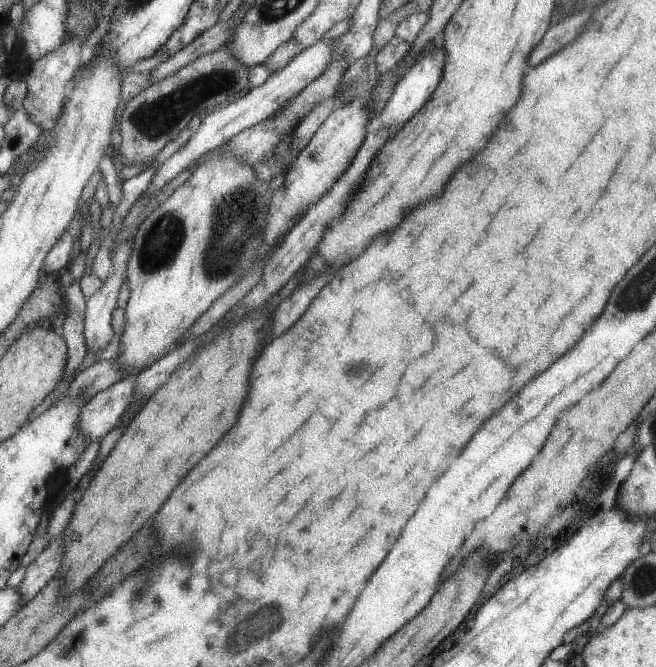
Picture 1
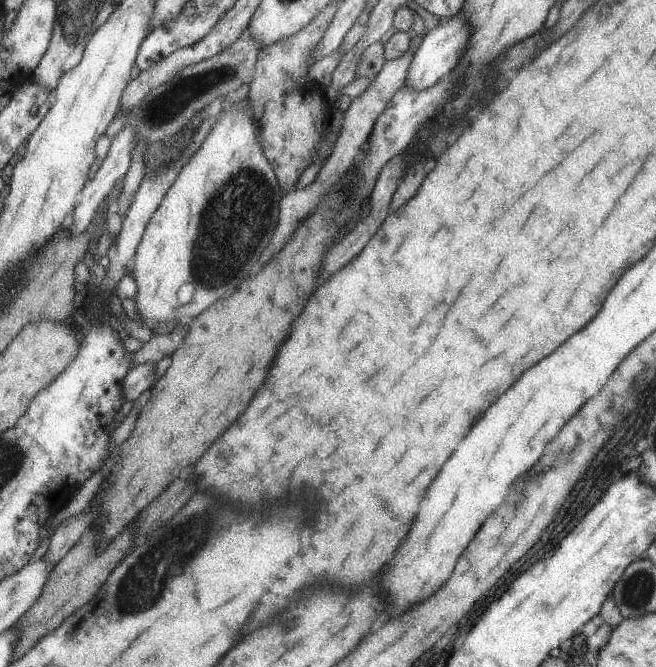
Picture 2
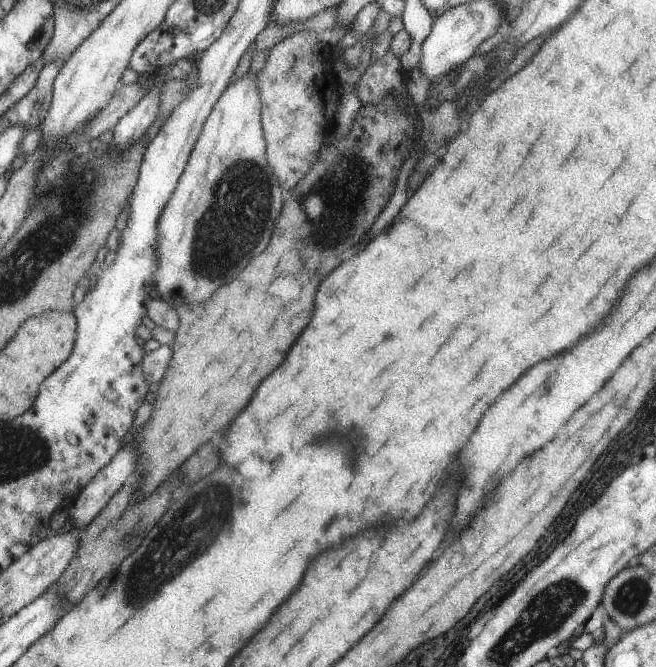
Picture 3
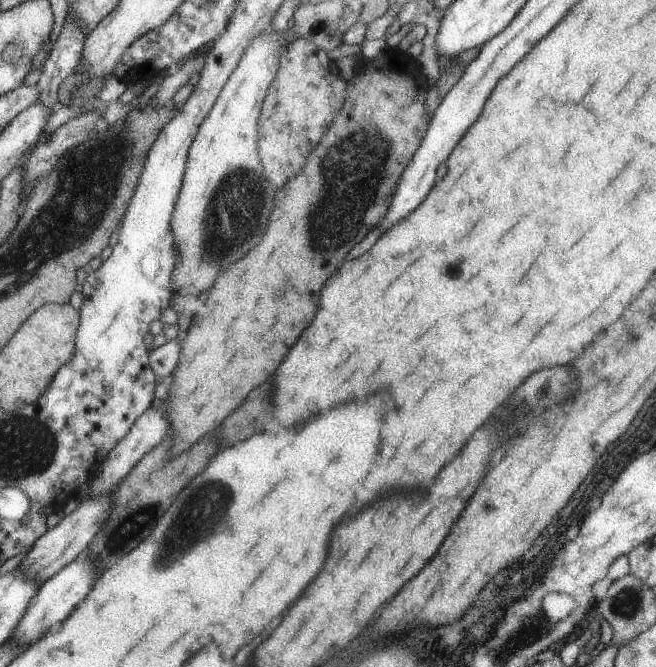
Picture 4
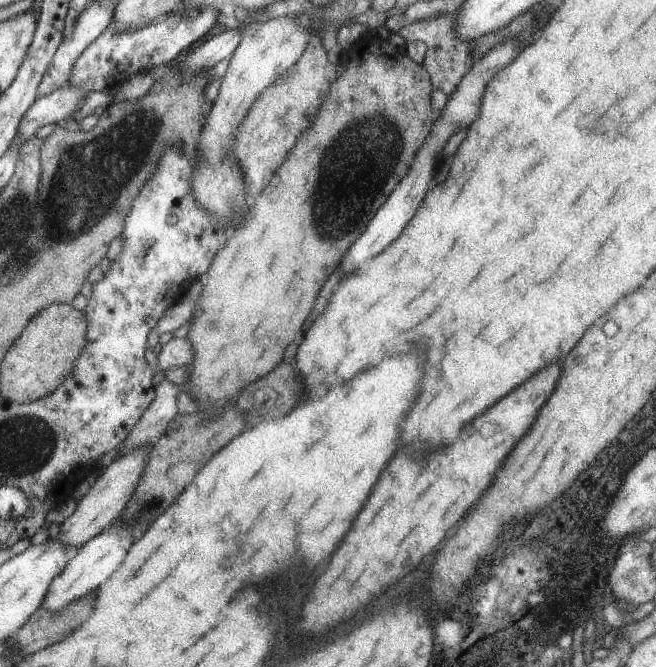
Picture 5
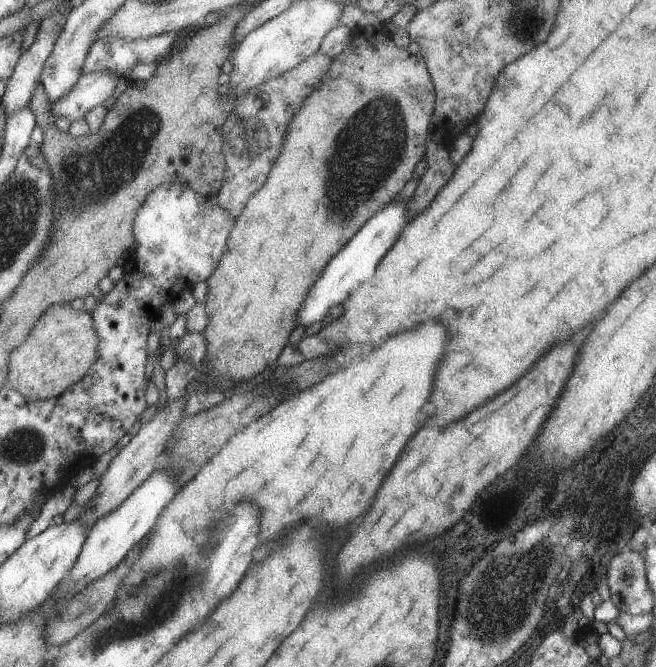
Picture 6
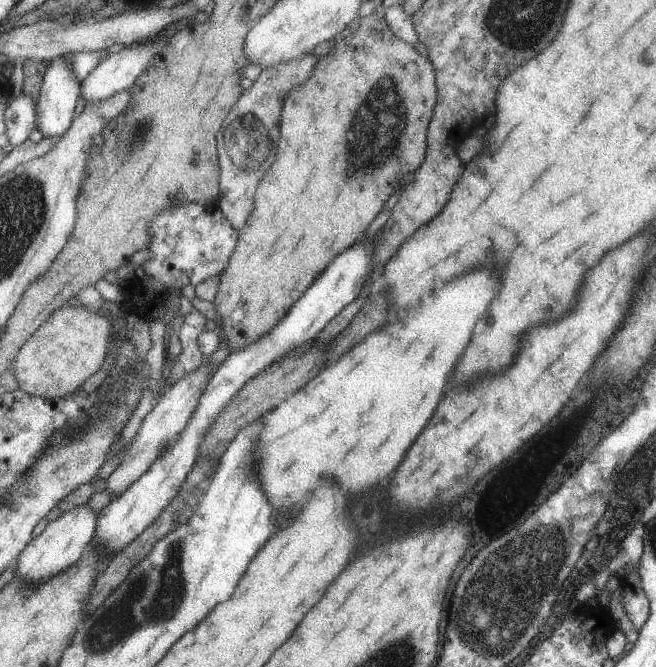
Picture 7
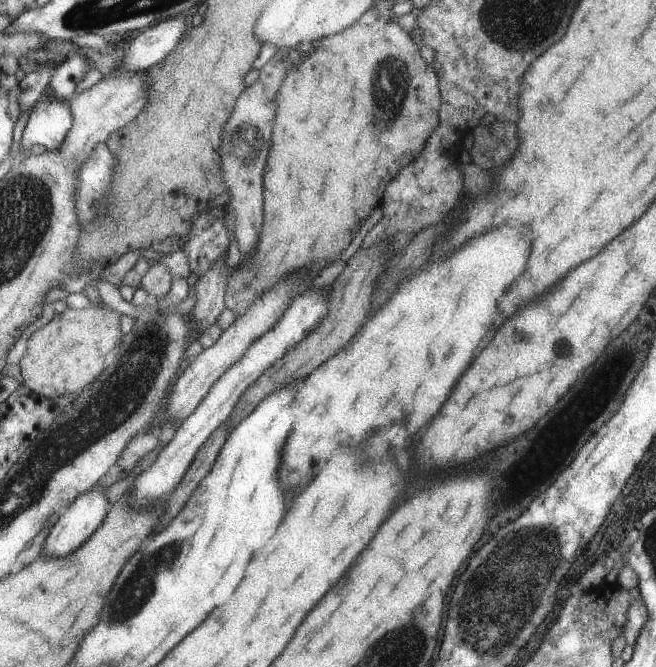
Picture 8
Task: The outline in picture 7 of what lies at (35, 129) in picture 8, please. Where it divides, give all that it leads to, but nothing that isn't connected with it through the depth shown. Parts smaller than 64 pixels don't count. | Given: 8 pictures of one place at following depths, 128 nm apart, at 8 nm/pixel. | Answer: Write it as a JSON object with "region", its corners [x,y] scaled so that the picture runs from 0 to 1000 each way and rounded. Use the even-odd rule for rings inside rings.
{"region":[[[102,81],[81,87],[69,103],[53,163],[53,193],[66,205],[87,204],[104,193],[119,139]]]}

